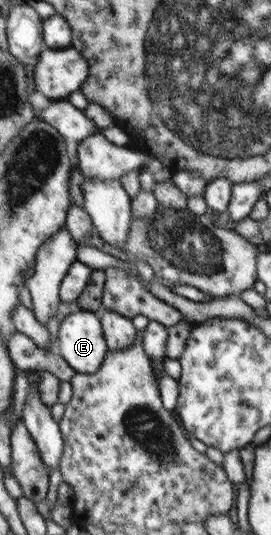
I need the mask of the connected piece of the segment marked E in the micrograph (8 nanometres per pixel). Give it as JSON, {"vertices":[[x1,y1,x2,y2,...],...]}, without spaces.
{"vertices":[[78,309,60,322,57,350,77,373,96,373,107,354,100,315]]}

